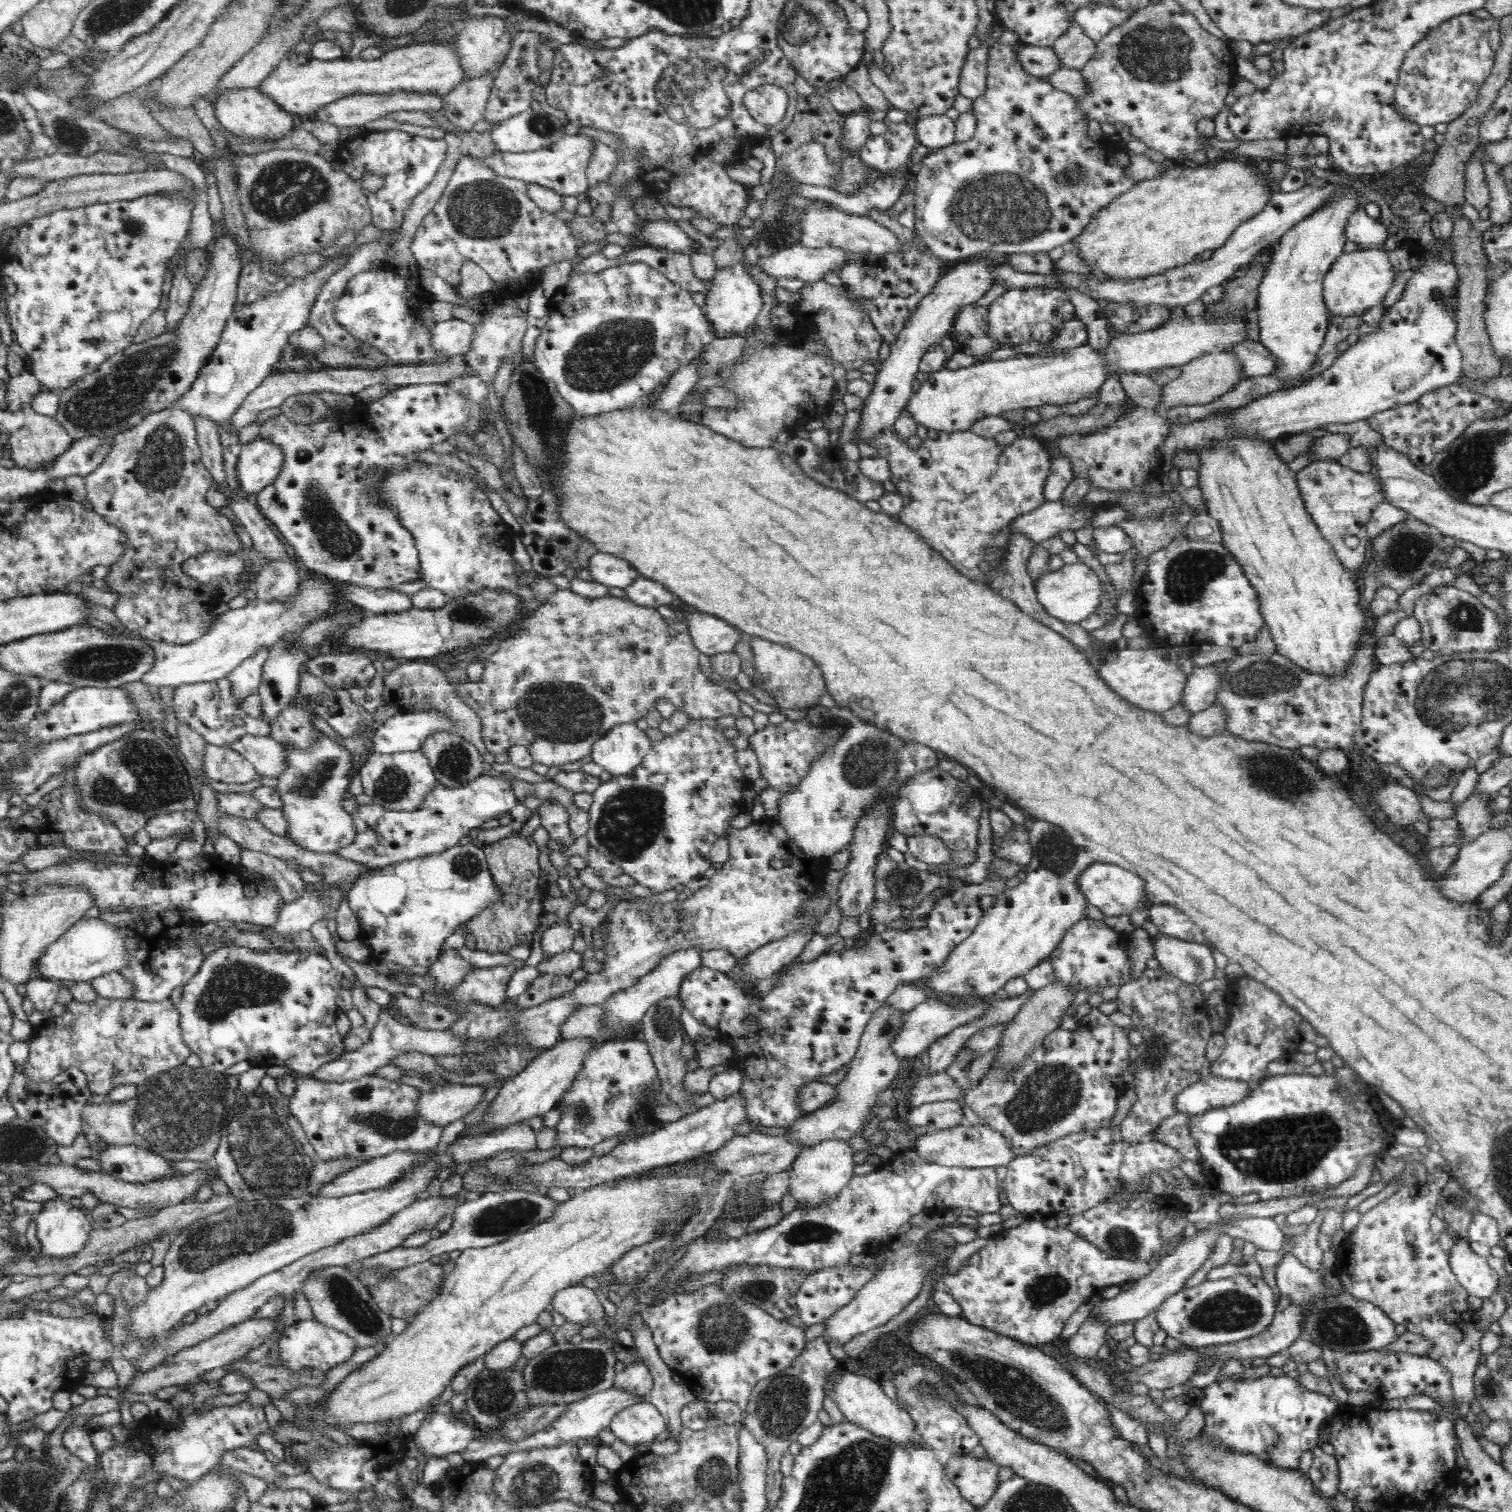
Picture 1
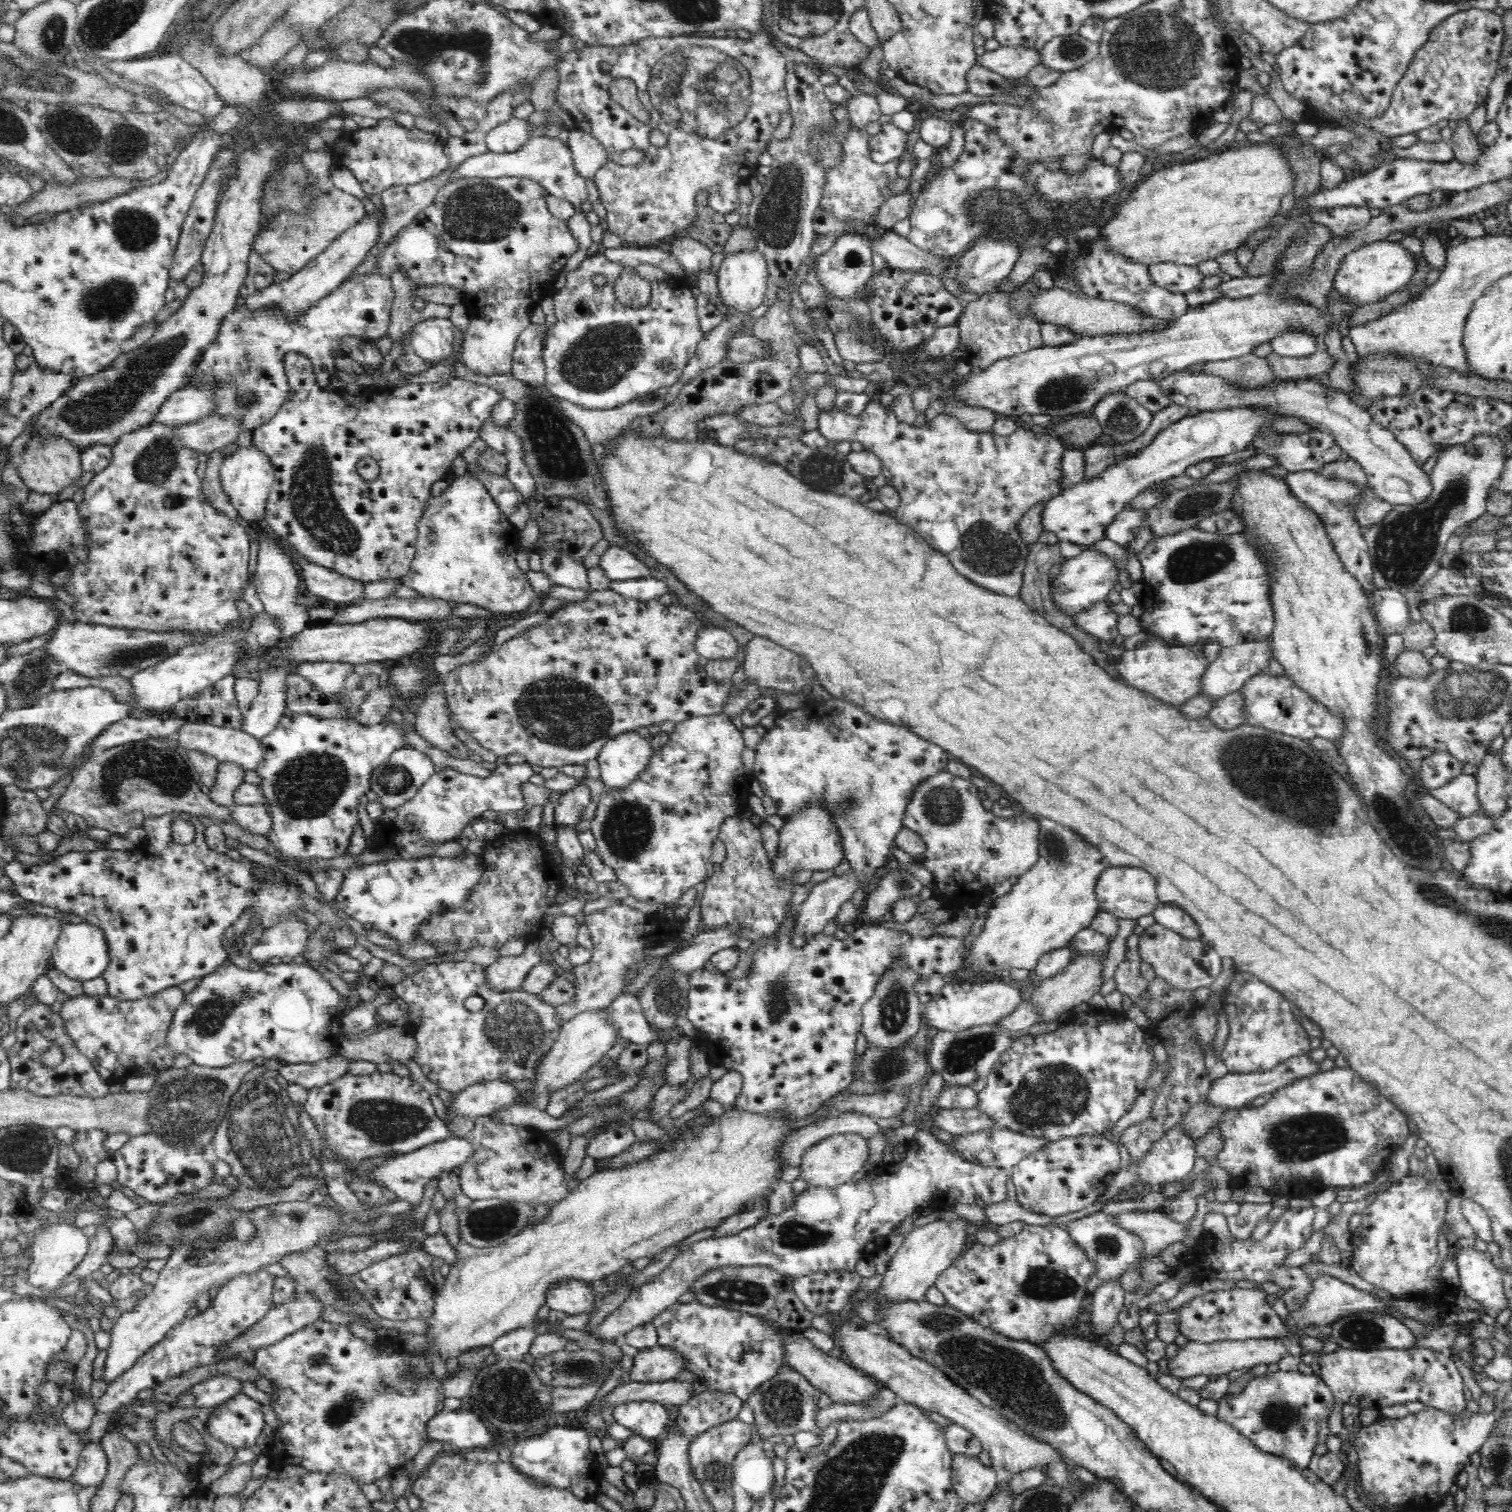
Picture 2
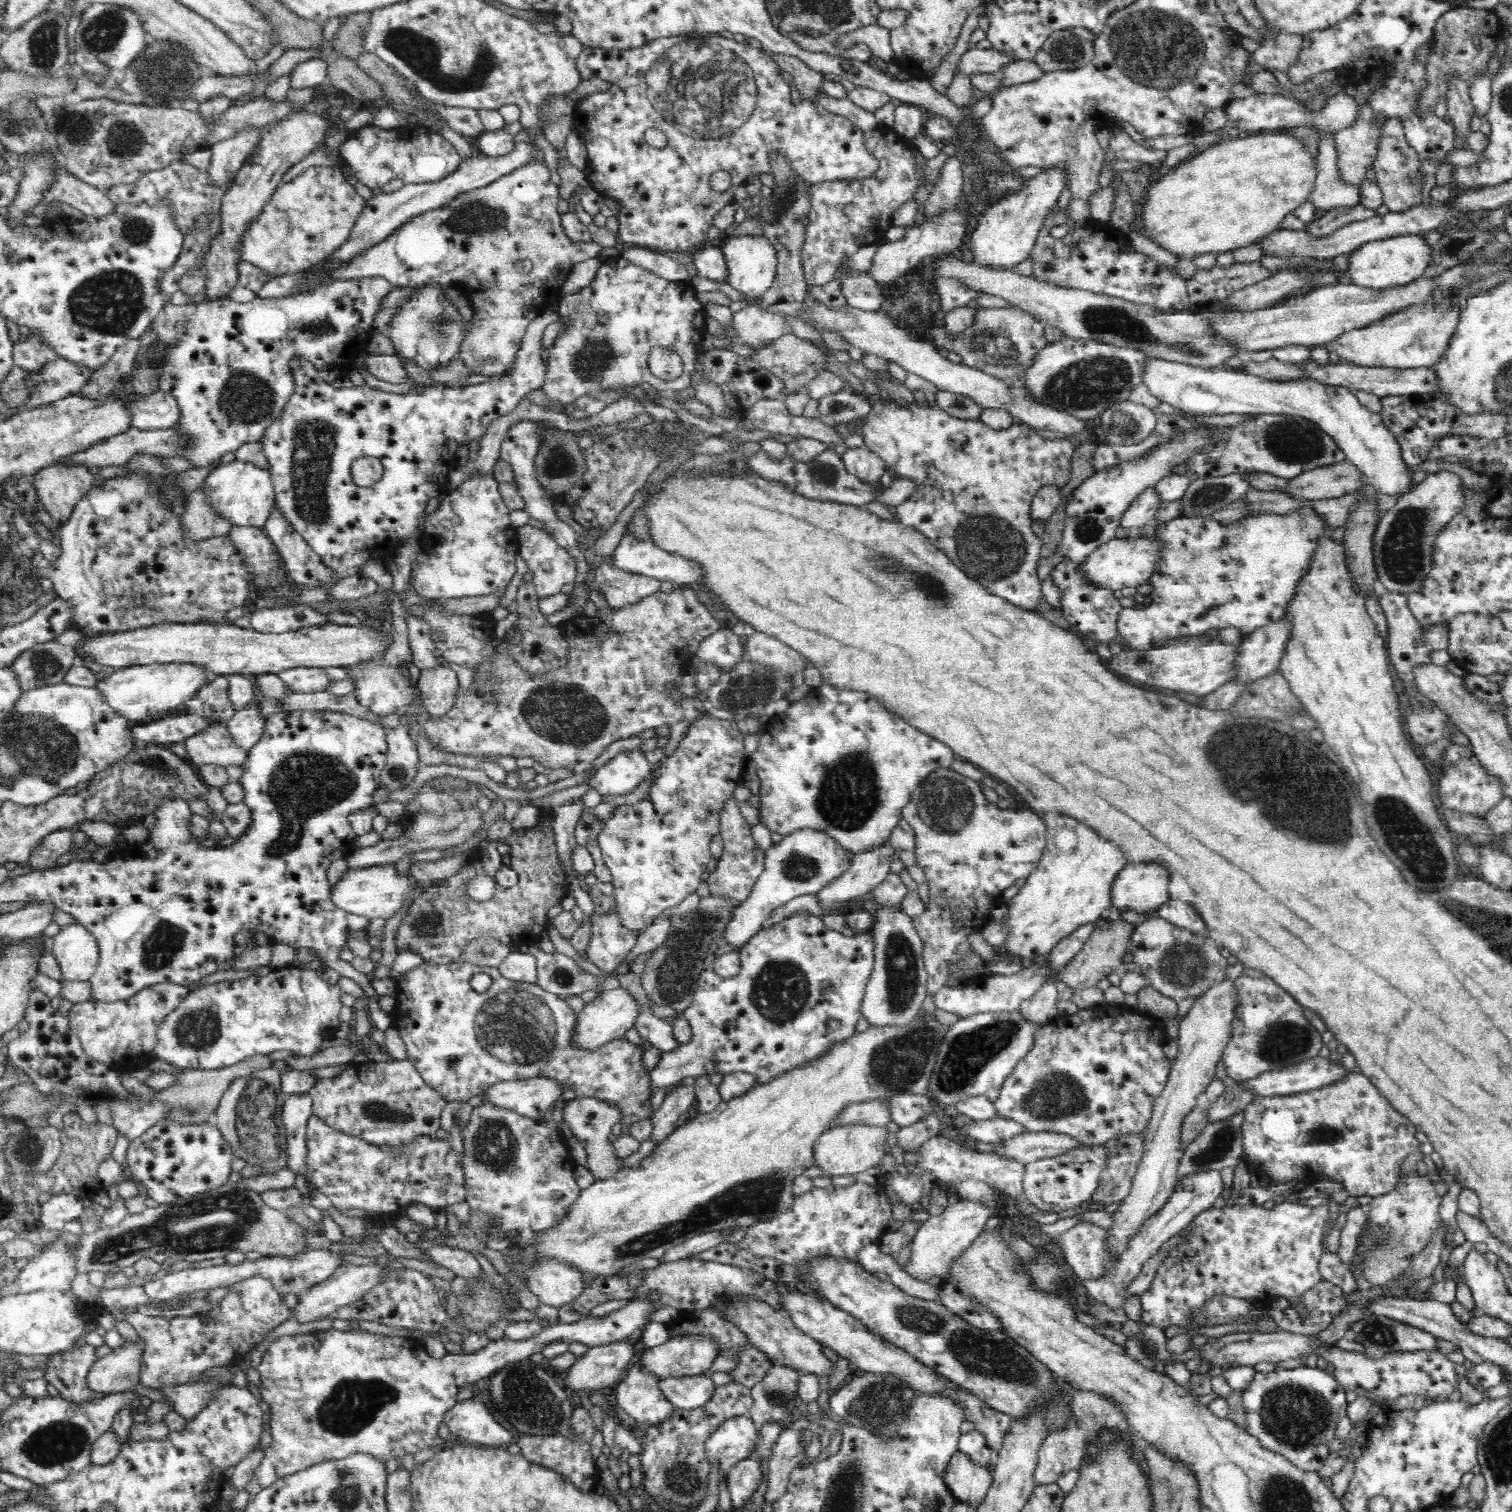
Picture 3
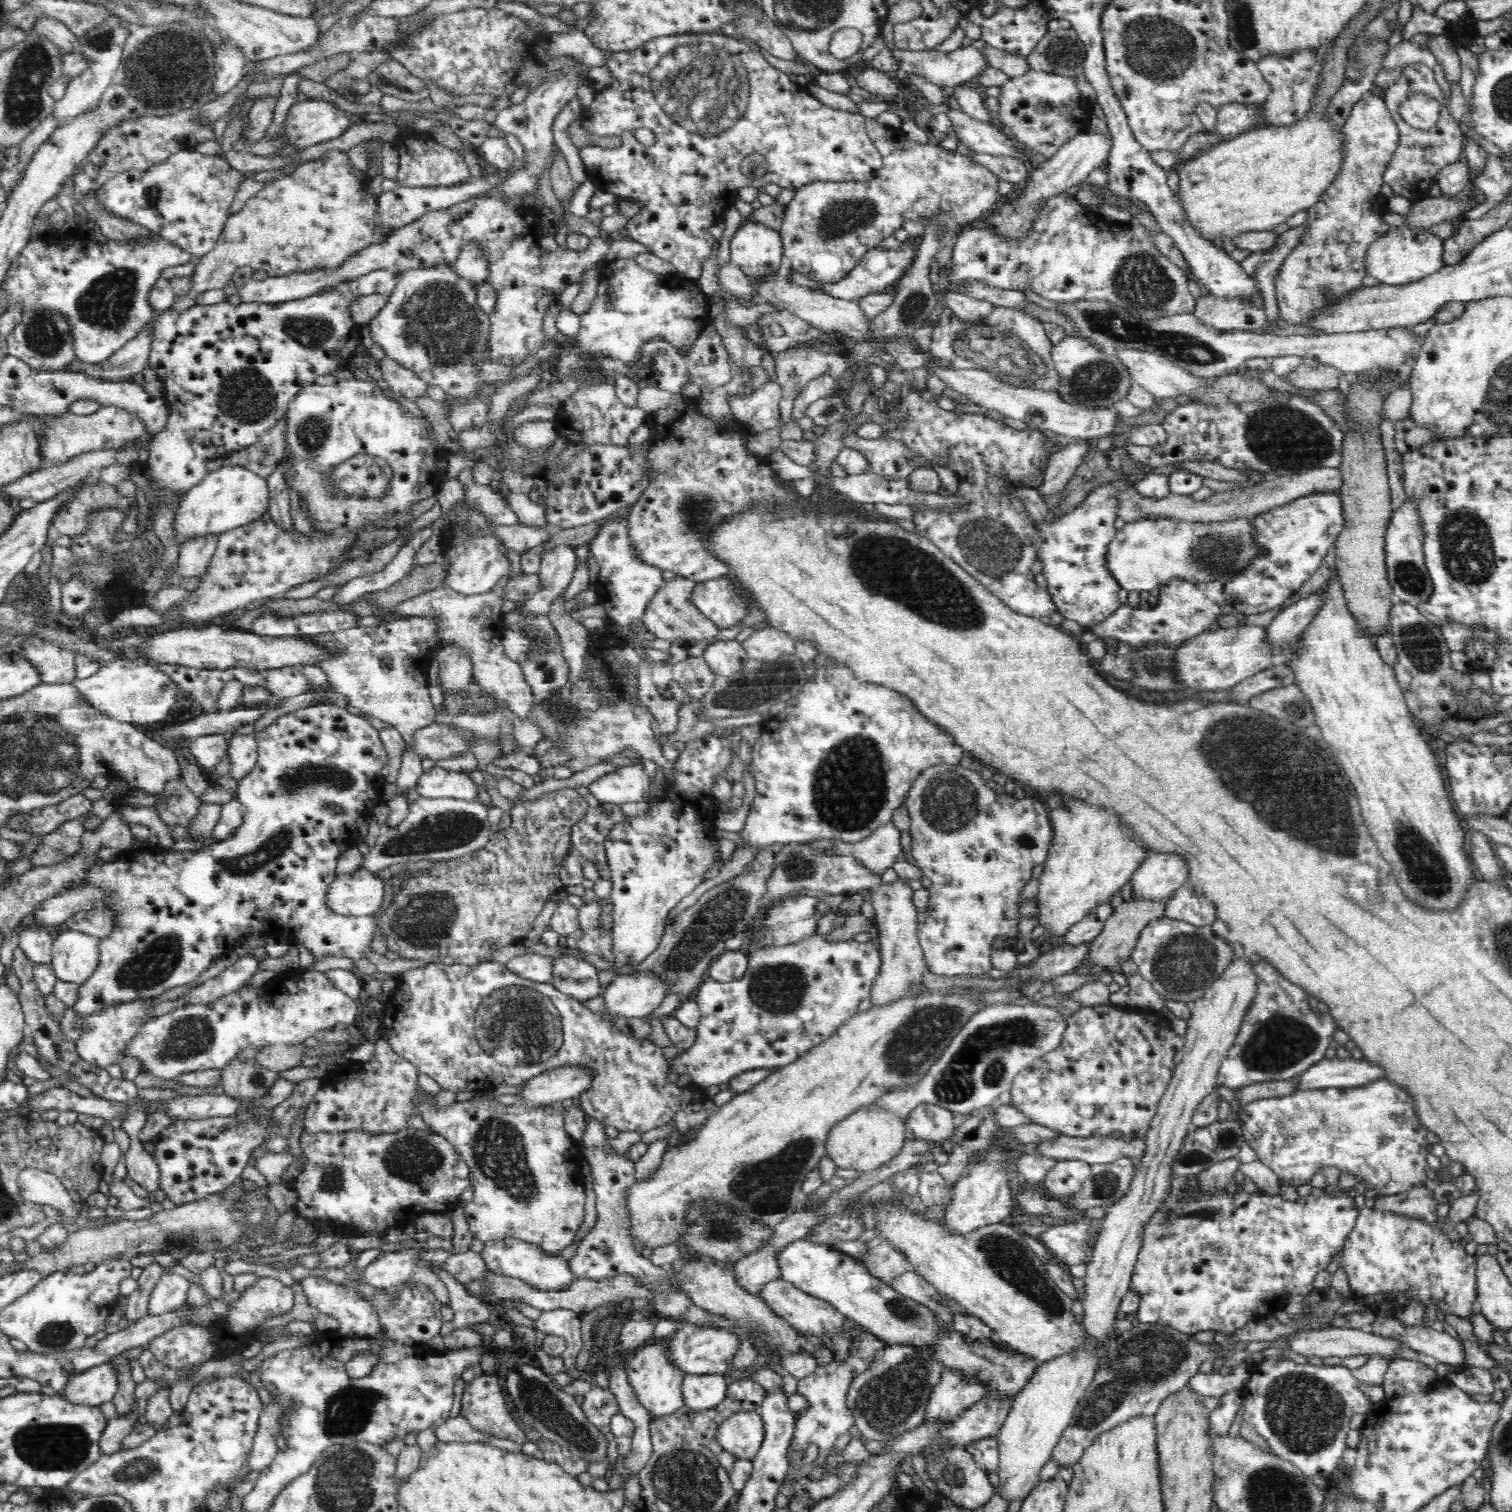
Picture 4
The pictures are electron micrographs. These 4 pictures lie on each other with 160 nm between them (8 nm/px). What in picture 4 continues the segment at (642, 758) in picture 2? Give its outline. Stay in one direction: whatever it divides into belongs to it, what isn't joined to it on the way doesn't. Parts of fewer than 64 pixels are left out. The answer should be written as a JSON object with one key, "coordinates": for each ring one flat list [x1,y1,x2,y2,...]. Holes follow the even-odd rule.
{"coordinates":[[642,763,622,766,614,774,606,774,600,780,589,784,589,792,600,803,628,804,628,802,646,801,650,798,650,777,643,769]]}

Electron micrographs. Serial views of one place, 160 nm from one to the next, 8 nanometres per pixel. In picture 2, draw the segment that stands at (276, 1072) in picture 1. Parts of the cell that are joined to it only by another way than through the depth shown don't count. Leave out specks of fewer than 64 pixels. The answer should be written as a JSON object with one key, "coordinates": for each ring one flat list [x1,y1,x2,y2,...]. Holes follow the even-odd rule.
{"coordinates":[[331,1056,315,1063,288,1064,278,1070,278,1076,284,1083,297,1084,304,1088,324,1086,338,1080,346,1072,350,1060]]}

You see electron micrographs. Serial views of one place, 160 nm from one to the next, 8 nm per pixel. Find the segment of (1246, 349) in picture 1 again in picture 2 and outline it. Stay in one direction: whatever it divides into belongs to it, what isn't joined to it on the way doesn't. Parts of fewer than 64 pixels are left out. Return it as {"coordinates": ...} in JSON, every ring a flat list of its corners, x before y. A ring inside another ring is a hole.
{"coordinates":[[1316,350,1314,354,1300,358,1280,356,1272,352,1266,359,1276,371,1277,382,1285,379,1314,378,1314,376,1321,378,1336,366,1336,357,1326,350]]}

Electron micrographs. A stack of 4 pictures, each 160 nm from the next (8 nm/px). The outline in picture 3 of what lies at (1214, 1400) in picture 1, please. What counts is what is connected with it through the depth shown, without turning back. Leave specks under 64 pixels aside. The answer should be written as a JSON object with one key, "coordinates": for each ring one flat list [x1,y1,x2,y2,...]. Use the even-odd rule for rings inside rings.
{"coordinates":[[1322,1368,1284,1369,1274,1372,1257,1372,1250,1387,1242,1393,1247,1413,1247,1432,1256,1436,1263,1448,1287,1458,1300,1470,1320,1472,1332,1454,1338,1422,1347,1416,1347,1390,1332,1372]]}

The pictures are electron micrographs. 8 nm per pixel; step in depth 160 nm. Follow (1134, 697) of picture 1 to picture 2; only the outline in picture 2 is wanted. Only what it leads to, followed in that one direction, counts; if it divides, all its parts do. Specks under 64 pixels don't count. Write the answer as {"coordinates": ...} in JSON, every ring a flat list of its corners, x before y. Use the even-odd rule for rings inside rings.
{"coordinates":[[1153,639,1134,649,1126,649,1122,656,1118,657,1115,668,1118,668,1124,682,1158,699,1181,705,1203,692,1204,674,1210,663,1203,649,1194,650,1169,643,1165,639]]}

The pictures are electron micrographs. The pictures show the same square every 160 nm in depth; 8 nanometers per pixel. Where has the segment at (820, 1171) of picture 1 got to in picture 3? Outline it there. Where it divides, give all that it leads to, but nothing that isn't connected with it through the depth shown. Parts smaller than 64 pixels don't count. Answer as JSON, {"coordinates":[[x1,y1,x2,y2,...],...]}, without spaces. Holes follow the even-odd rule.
{"coordinates":[[850,1123,834,1125,824,1131,816,1142,814,1156,816,1166,828,1177,843,1177,866,1172,869,1168,879,1166,880,1160,886,1156,890,1130,886,1125,871,1125,866,1123]]}

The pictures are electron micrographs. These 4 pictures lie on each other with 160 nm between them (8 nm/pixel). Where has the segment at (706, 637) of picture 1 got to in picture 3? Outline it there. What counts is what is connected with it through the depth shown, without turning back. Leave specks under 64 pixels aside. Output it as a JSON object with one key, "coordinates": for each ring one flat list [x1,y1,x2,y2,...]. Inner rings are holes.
{"coordinates":[[720,629,700,642,696,654,698,658,715,664,720,672,725,673,731,671,746,652,738,635,730,629]]}

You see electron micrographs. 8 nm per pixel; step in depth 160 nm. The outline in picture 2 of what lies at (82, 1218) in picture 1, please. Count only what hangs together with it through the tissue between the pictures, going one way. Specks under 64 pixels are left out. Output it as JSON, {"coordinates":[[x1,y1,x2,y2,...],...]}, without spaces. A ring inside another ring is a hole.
{"coordinates":[[56,1223,40,1227,34,1234,32,1254,27,1266,28,1283,45,1290,62,1290,68,1284,70,1272,73,1272,84,1260,89,1245,89,1238,74,1224]]}

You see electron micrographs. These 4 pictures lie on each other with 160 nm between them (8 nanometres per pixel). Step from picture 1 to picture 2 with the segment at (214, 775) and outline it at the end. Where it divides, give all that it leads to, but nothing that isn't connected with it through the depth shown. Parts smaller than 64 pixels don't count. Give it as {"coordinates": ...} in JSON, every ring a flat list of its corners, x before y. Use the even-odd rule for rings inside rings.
{"coordinates":[[219,762,216,782,210,789,209,797,214,804,234,808,233,792,244,782,244,770,231,762]]}

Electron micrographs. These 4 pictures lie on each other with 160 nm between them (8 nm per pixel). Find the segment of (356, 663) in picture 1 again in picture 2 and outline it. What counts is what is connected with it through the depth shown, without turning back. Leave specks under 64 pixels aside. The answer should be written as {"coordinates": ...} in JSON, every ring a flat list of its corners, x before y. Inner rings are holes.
{"coordinates":[[304,662,292,671,311,682,316,690,326,695,338,695,344,689,346,675,352,670,352,665,340,662]]}

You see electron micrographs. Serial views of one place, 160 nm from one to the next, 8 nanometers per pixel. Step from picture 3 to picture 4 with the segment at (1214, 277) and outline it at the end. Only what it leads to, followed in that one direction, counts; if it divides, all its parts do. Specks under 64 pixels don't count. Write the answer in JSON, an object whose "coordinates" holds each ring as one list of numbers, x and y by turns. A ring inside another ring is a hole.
{"coordinates":[[1304,225,1286,230,1275,240,1275,243,1262,252,1251,252,1240,263,1254,280,1258,281,1264,297,1263,304,1268,326,1282,322,1277,294,1275,291,1274,277,1278,272,1285,256,1297,245,1303,235]]}

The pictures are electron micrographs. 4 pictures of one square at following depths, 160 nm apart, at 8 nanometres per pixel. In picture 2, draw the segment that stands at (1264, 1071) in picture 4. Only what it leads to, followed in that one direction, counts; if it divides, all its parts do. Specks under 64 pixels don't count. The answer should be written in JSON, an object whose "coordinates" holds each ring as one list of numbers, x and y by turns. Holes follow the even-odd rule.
{"coordinates":[[1236,971,1230,985,1225,988,1224,995,1230,1034,1221,1051,1221,1057,1228,1073,1264,1072,1292,1056,1312,1052,1311,1037,1300,1021,1300,1008,1256,975]]}

